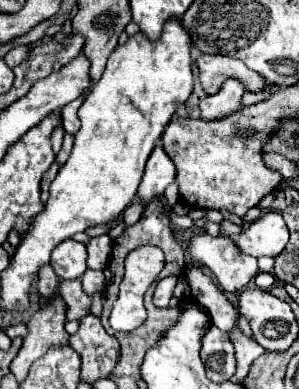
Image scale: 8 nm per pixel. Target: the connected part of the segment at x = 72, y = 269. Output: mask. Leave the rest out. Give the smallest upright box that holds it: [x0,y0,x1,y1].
[51,239,87,279]

